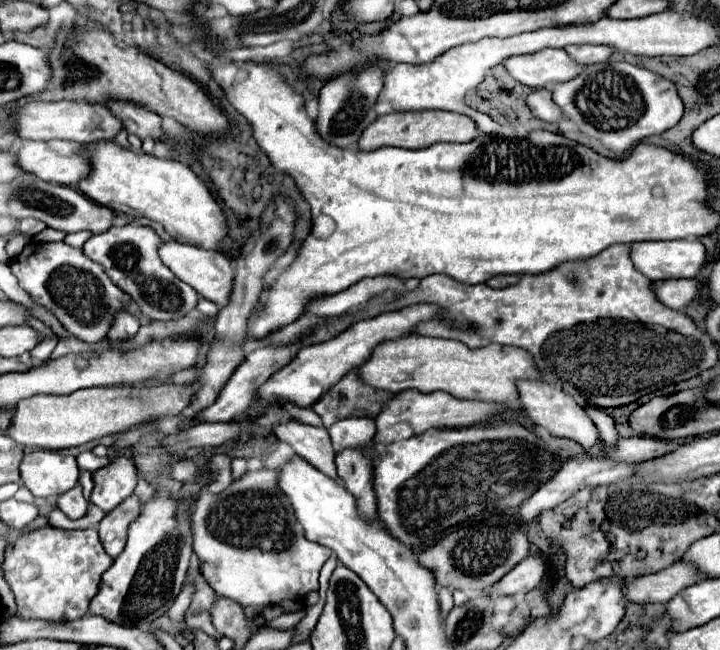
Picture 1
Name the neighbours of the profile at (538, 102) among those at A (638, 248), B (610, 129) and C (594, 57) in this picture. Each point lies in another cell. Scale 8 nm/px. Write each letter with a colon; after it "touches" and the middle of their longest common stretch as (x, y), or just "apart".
A: apart
B: touches (556, 104)
C: apart

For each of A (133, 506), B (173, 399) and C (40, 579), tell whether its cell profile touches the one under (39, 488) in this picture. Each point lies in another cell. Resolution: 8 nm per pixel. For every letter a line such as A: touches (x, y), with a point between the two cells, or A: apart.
A: apart
B: touches (45, 448)
C: apart

